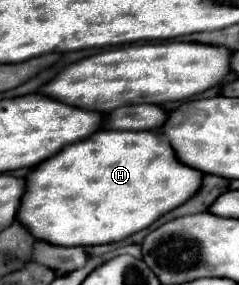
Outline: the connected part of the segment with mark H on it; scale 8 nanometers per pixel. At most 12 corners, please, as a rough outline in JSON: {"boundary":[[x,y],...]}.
{"boundary":[[101,130],[25,176],[17,222],[125,240],[203,174],[159,132]]}

